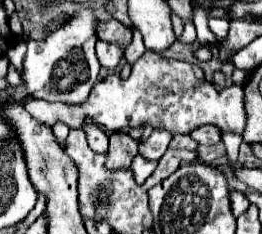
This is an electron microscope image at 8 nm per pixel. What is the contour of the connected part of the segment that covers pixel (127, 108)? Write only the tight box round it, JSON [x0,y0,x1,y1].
[24,51,246,135]

